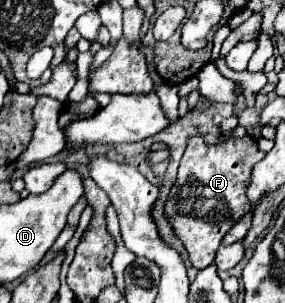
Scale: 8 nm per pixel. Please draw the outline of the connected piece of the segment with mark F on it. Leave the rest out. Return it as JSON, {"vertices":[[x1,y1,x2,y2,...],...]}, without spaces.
{"vertices":[[198,136,188,138,178,170,178,180,166,202,166,214,174,232,182,238,194,268,202,270,210,266,224,234,244,214,250,212,252,204,246,196,246,188,250,184,254,164,262,158,264,152,258,148,256,138,252,136,234,138,214,146,208,146]]}

